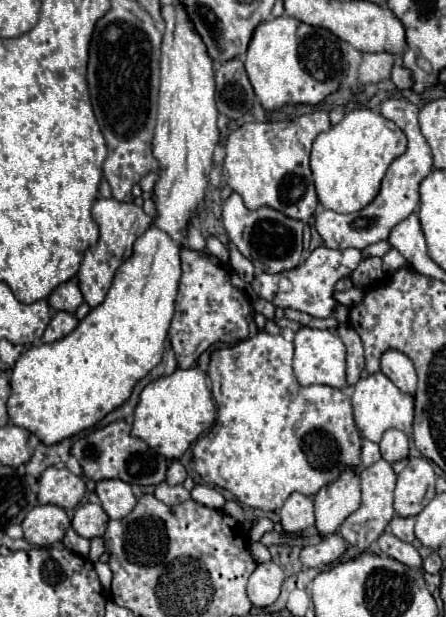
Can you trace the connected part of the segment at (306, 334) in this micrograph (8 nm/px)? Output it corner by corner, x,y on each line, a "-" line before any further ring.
301,327
295,333
295,357
293,357
293,369
299,385
329,385
329,387
345,387
345,345
339,339
339,335
327,331
327,329
309,329

